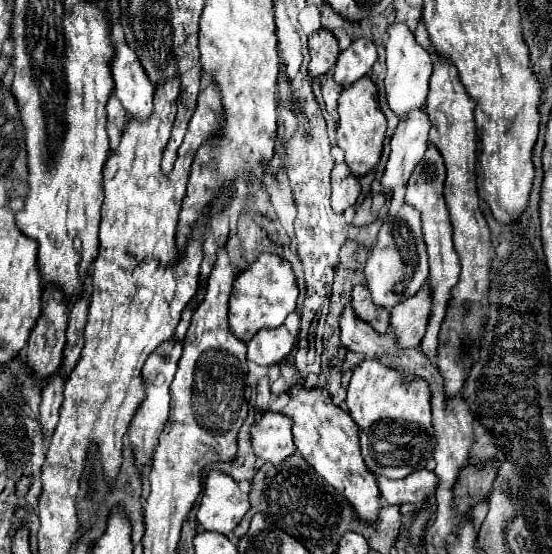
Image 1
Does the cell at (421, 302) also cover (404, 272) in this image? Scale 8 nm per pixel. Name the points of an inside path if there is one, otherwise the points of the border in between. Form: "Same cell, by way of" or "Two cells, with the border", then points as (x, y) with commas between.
Two cells, with the border (390, 311), (399, 302), (415, 296), (428, 283)

